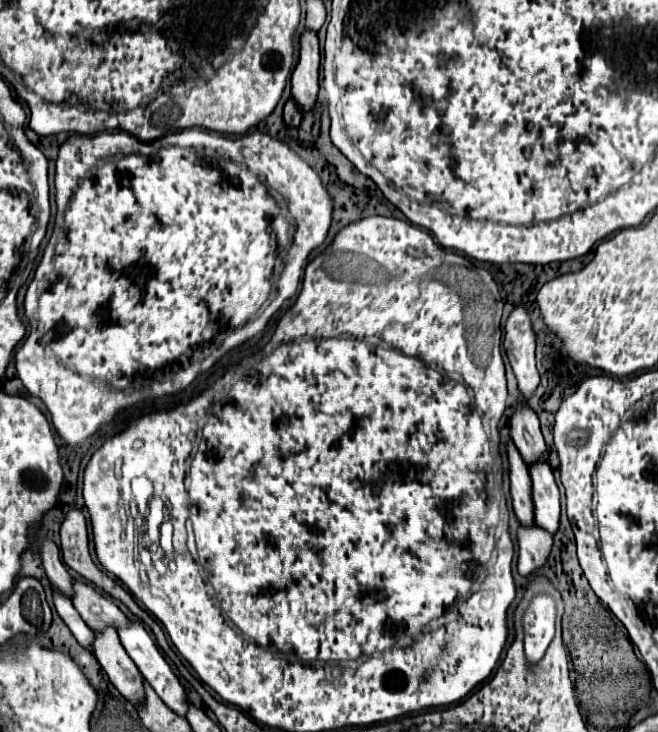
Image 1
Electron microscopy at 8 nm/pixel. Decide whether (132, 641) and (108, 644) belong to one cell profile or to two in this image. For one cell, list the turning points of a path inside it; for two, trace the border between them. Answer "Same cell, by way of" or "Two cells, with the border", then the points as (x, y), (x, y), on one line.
Two cells, with the border (117, 628), (124, 650), (134, 661), (135, 667), (139, 668), (141, 675), (144, 675), (145, 683)

